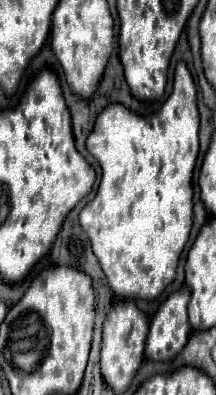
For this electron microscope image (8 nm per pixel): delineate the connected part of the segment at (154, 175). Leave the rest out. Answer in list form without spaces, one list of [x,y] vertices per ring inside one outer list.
[[[178,62],[172,94],[156,112],[156,128],[126,106],[108,104],[96,118],[94,130],[86,140],[90,154],[96,156],[102,166],[102,180],[94,200],[80,212],[80,226],[92,242],[110,288],[122,300],[154,300],[176,276],[180,252],[192,230],[192,172],[198,158],[198,128],[196,86],[186,62]]]

